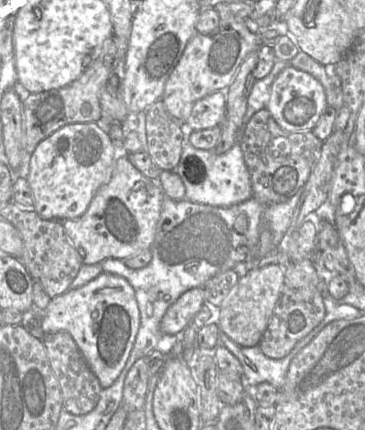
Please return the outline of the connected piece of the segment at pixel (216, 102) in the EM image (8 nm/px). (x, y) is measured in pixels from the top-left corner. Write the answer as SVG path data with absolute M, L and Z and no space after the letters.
M216 91L197 100L182 124L188 132L192 132L219 126L224 119L226 94L225 91Z

